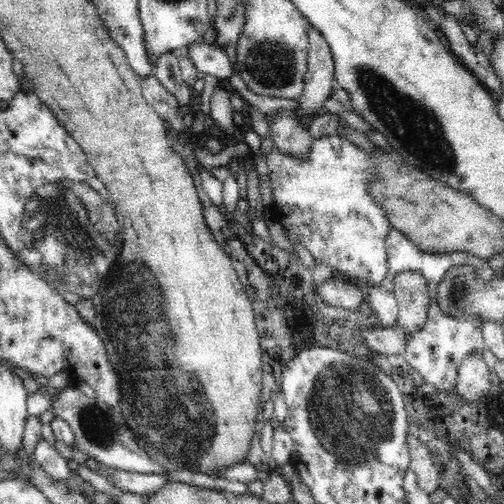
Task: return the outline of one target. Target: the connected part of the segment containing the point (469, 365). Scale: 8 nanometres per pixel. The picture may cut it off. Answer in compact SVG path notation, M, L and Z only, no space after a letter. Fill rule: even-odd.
M472 352L470 356L462 358L457 375L457 397L465 402L476 402L490 392L491 372L482 359L482 353Z

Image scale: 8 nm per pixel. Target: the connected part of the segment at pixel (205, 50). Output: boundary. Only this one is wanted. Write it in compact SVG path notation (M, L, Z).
M194 42L188 47L188 57L194 63L194 66L203 74L212 74L218 80L230 78L234 67L230 57L226 54L224 48L206 44L206 42Z

